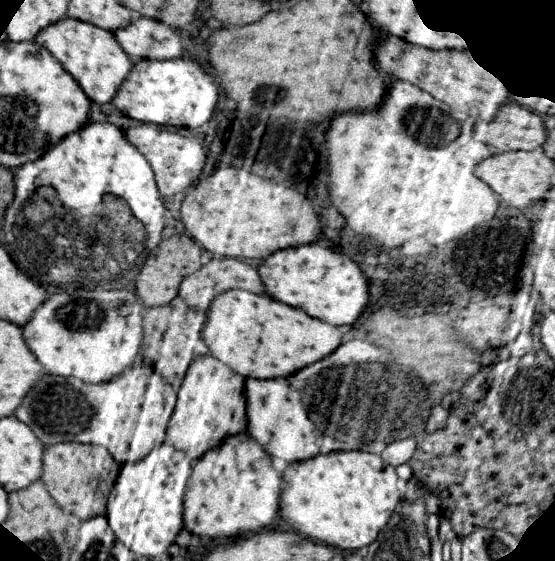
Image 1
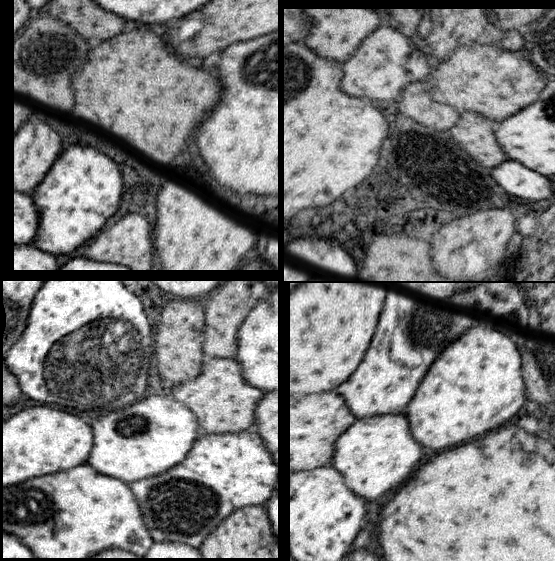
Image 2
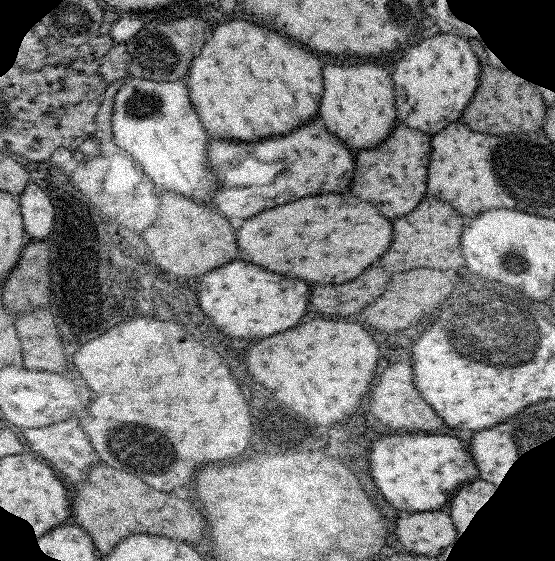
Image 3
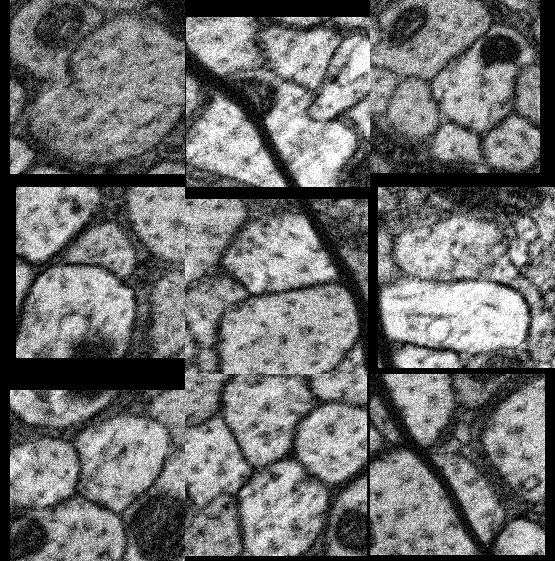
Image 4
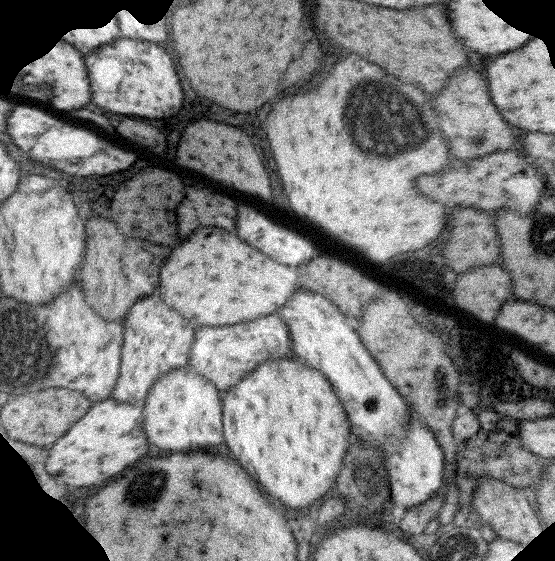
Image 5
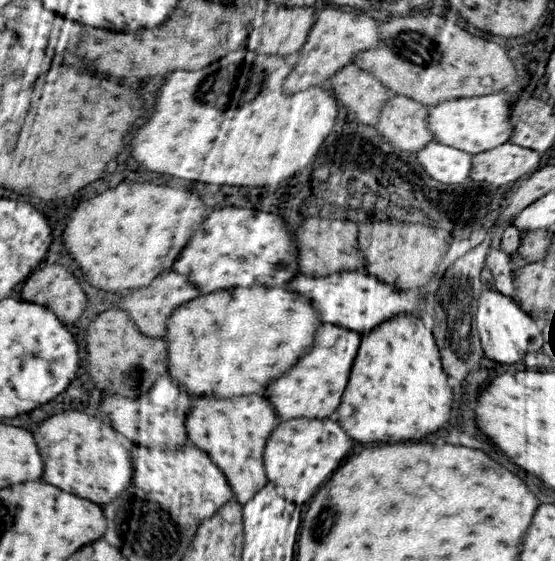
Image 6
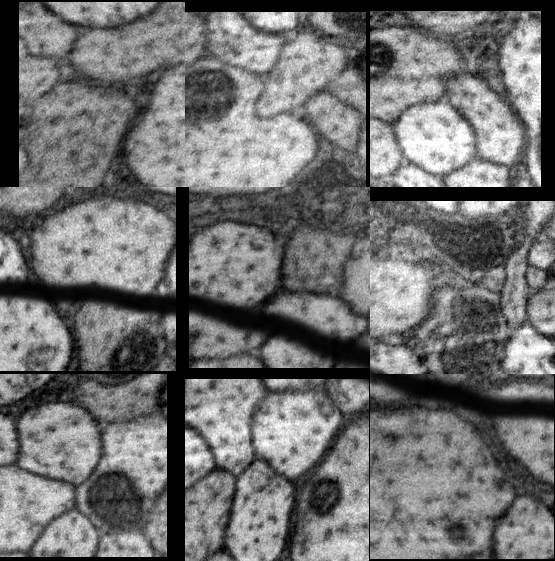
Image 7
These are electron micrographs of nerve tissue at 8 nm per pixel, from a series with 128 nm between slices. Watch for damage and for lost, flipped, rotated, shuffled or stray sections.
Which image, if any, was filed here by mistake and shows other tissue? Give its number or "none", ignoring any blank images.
none

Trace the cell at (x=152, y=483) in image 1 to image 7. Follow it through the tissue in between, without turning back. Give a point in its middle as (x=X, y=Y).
(x=257, y=534)

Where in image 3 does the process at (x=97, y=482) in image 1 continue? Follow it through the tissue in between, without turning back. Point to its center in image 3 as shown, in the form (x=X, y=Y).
(x=506, y=103)

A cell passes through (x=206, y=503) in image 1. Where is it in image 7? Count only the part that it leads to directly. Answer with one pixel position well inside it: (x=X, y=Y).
(x=292, y=433)

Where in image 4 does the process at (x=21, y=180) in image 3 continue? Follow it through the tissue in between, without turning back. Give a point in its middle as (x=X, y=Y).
(x=515, y=144)

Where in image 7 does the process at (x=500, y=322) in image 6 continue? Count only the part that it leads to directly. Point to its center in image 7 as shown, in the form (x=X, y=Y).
(x=532, y=365)

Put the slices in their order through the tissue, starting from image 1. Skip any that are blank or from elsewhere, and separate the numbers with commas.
1, 2, 3, 4, 5, 6, 7

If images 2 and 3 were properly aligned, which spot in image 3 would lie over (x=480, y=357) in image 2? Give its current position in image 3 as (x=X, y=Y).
(x=215, y=80)

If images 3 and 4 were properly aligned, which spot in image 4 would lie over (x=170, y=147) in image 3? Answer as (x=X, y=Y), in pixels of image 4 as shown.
(x=449, y=311)

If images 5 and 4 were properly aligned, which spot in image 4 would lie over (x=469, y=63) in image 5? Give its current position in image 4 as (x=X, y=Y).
(x=237, y=25)

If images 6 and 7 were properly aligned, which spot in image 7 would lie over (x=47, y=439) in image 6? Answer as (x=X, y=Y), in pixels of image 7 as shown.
(x=36, y=424)

